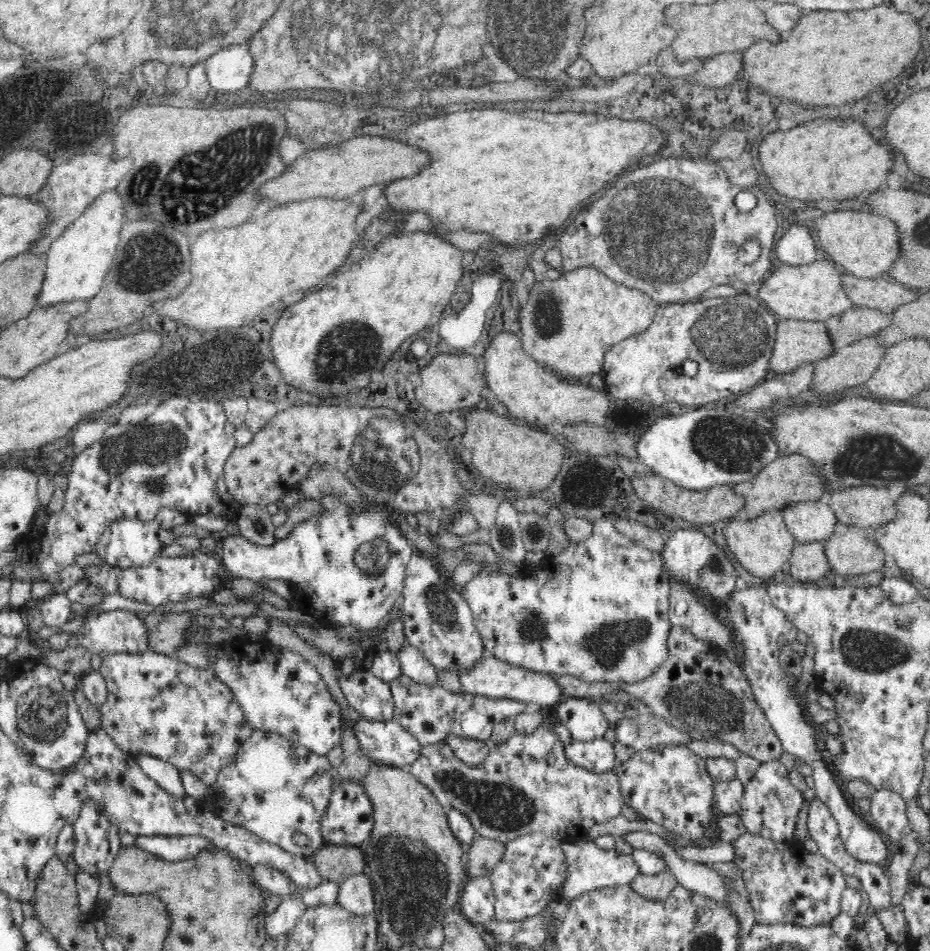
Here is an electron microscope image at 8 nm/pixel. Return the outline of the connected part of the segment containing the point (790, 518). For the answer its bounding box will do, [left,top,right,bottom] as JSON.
[783,498,839,542]

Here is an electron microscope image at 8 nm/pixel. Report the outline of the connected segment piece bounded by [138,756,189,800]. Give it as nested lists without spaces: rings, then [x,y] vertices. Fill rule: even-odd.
[[[150,756],[138,758],[138,763],[140,763],[142,770],[164,790],[182,800],[189,797],[188,791],[184,787],[184,781],[182,781],[182,775],[173,764],[162,762]]]

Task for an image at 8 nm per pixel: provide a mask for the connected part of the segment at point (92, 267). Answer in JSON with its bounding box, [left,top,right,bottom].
[40,188,128,305]

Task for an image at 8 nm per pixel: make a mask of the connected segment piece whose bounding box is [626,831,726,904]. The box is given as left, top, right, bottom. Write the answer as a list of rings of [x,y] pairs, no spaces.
[[[645,831],[632,833],[626,838],[633,848],[653,851],[661,856],[665,868],[678,878],[682,887],[716,904],[725,904],[726,891],[722,876],[711,865],[684,857],[674,844],[658,834]]]

